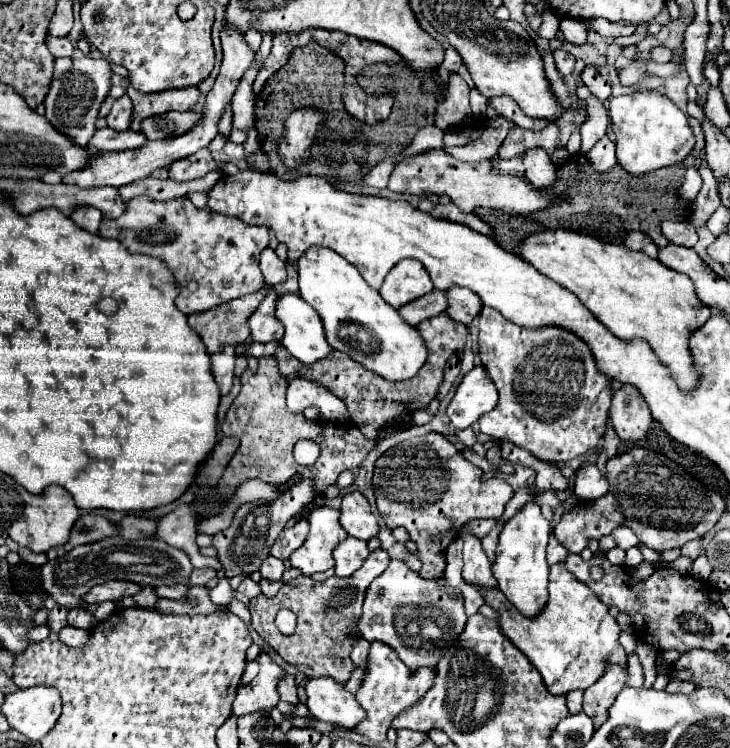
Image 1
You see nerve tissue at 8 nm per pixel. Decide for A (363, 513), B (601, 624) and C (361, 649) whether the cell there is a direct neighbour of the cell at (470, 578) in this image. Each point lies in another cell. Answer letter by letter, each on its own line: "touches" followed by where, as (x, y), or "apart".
A: apart
B: touches (486, 587)
C: apart

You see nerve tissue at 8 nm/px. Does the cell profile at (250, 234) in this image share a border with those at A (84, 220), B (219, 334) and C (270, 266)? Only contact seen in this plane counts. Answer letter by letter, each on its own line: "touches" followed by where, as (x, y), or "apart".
A: touches (99, 224)
B: touches (224, 303)
C: touches (259, 266)

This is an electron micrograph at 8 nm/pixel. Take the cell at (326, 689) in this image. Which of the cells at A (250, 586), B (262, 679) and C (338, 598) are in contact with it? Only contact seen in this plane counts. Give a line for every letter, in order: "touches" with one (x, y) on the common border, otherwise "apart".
A: apart
B: apart
C: touches (329, 677)

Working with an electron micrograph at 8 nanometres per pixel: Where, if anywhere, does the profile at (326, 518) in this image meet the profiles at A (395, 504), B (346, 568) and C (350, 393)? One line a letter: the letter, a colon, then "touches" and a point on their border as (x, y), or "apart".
A: apart
B: touches (333, 550)
C: apart

